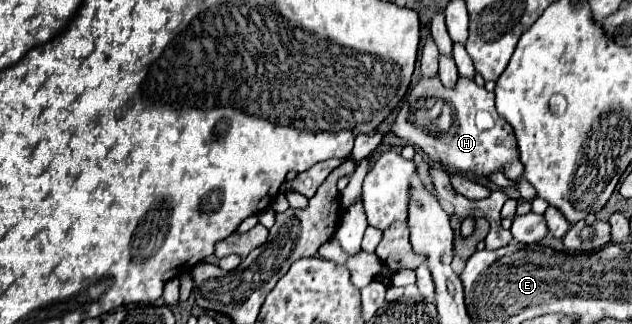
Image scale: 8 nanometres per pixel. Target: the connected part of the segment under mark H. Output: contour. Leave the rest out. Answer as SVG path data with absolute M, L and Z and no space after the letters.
M422 78L404 98L392 132L422 148L434 162L450 166L472 178L488 178L502 172L506 178L520 178L518 144L514 130L494 108L494 92L460 78L454 88L444 88L438 78Z

